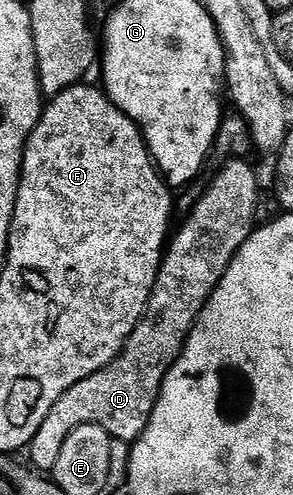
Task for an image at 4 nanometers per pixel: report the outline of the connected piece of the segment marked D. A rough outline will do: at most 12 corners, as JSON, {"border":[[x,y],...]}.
{"border":[[230,159],[173,234],[142,322],[30,440],[133,443],[166,372],[256,228],[258,177]]}

